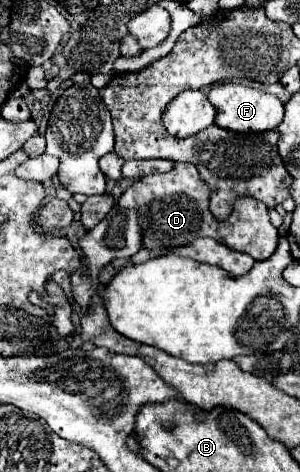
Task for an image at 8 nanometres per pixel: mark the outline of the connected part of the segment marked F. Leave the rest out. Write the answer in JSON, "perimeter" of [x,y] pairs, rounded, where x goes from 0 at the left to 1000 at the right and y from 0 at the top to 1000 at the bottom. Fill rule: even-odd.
{"perimeter":[[[723,178],[690,208],[723,233],[717,263],[777,280],[897,280],[917,275],[943,254],[943,220],[930,208],[810,178]]]}

